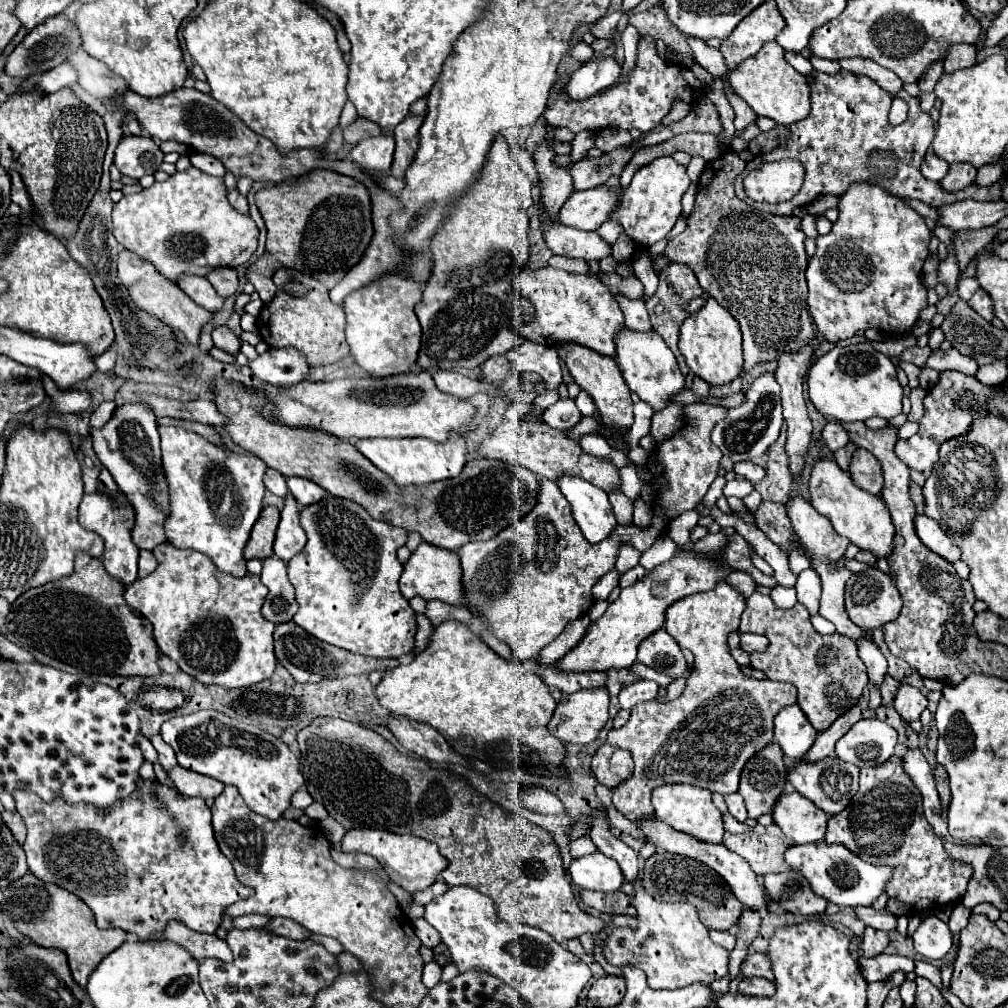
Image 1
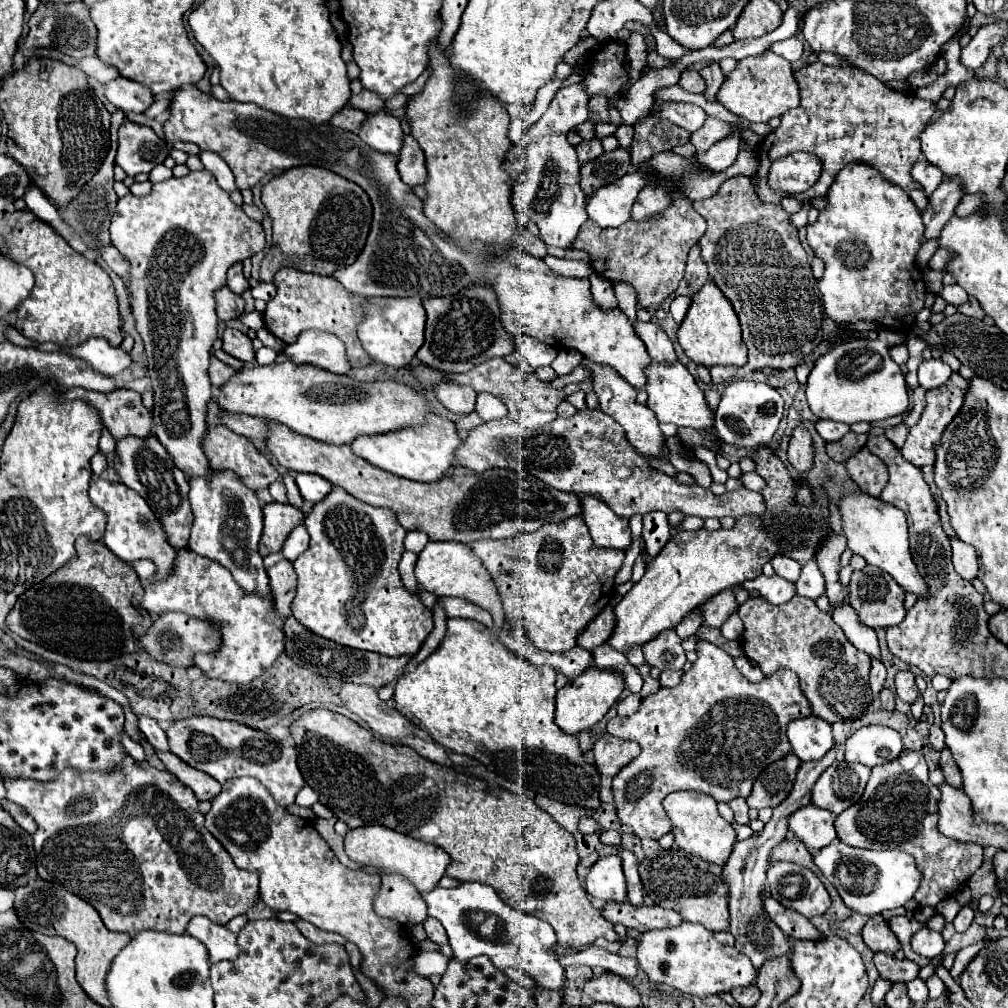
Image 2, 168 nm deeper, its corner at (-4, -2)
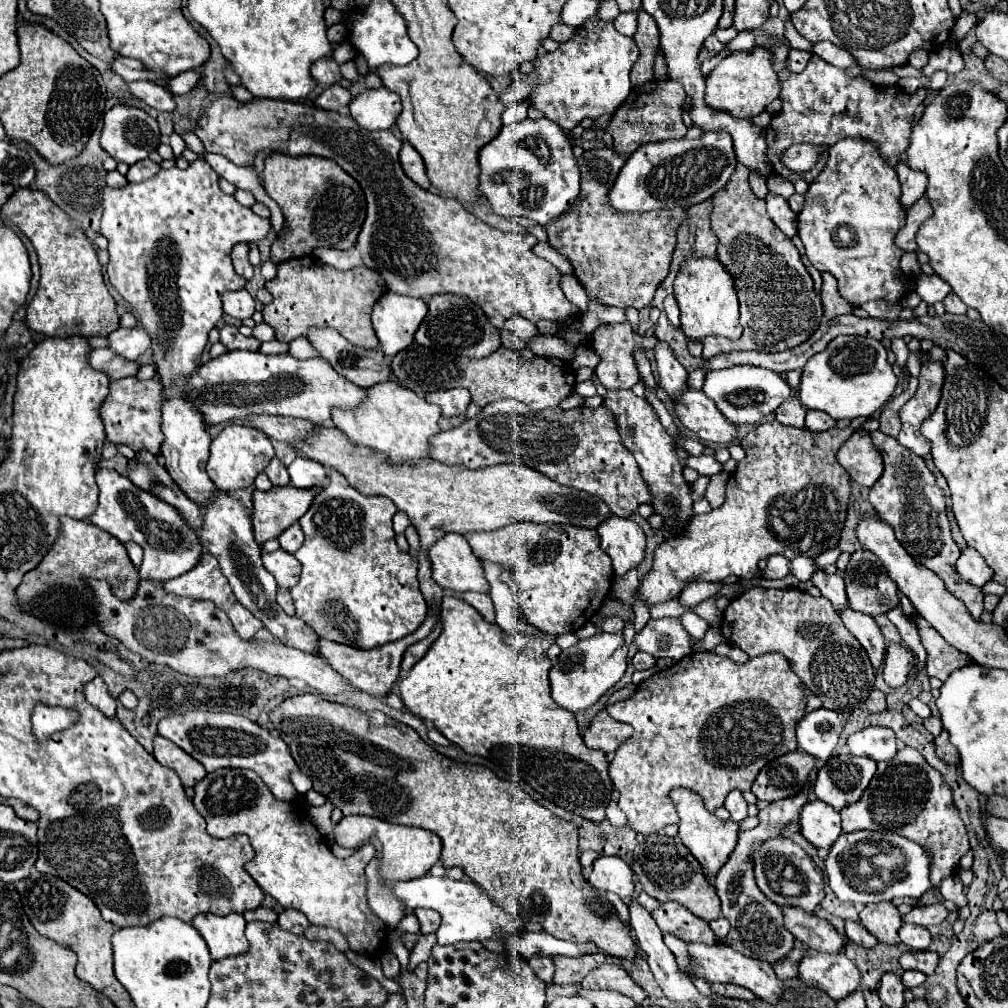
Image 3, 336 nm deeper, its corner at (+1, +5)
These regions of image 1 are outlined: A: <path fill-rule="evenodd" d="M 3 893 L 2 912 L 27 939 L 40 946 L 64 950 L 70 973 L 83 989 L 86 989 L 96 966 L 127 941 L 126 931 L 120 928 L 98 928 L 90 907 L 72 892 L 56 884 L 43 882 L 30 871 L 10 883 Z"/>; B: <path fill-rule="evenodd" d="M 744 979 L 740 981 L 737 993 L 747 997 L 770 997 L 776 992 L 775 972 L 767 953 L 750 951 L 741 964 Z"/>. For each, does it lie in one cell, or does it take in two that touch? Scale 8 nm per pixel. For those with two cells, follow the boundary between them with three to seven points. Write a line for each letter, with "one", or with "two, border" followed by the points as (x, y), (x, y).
A: one
B: two, border (745, 977), (763, 977), (774, 983)

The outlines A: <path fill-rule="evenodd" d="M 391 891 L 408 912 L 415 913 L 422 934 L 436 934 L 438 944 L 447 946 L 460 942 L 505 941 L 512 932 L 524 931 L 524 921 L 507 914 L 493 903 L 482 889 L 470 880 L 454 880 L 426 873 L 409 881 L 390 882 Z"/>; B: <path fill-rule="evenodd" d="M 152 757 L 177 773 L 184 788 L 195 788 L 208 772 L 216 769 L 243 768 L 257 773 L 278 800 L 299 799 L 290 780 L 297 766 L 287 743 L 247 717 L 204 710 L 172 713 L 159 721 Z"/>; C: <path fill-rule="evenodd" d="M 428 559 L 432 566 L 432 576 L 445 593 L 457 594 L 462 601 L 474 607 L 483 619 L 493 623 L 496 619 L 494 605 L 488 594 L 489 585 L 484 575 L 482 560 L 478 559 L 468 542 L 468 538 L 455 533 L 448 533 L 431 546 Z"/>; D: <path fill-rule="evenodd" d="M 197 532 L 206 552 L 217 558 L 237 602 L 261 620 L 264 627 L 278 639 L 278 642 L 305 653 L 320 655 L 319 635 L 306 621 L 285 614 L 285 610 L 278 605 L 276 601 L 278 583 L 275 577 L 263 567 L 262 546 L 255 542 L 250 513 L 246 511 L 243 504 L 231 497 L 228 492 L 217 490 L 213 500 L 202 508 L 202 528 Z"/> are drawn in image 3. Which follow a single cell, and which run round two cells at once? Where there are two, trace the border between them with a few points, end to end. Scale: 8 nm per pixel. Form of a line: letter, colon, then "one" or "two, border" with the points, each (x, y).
A: two, border (412, 912), (418, 907), (429, 907), (436, 910), (440, 917), (436, 933)
B: two, border (157, 734), (175, 742), (195, 758), (207, 772)
C: two, border (487, 593), (469, 590), (457, 594)
D: one

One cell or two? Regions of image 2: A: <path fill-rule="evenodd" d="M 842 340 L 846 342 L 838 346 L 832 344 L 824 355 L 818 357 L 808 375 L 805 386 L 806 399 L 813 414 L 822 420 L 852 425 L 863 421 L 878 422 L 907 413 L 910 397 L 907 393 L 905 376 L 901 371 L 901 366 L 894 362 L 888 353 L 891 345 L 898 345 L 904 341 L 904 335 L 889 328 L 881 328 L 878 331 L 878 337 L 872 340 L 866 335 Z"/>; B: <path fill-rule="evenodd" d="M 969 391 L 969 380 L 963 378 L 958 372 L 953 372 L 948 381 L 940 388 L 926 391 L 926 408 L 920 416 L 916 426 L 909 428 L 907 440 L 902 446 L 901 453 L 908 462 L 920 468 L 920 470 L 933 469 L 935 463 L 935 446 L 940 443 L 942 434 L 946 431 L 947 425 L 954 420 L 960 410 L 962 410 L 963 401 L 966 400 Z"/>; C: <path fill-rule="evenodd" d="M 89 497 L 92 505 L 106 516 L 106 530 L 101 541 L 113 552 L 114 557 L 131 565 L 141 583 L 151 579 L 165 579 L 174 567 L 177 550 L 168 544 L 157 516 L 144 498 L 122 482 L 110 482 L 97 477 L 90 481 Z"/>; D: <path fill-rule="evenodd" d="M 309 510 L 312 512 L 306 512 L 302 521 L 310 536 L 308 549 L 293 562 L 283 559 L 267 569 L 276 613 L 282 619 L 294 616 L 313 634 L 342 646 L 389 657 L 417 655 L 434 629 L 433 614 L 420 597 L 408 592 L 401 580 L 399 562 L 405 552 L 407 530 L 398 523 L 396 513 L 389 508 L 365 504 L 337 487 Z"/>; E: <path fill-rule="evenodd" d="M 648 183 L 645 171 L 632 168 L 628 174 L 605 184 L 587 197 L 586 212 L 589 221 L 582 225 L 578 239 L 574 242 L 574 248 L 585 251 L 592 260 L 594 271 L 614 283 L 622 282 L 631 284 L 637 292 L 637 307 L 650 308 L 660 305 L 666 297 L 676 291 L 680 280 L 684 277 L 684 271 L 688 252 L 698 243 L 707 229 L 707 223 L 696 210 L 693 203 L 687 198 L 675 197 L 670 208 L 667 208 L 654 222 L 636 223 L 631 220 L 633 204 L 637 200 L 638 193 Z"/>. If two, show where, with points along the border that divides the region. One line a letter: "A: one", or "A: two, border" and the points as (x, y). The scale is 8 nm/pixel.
A: one
B: one
C: two, border (132, 565), (139, 559), (147, 558), (156, 568), (152, 575), (153, 578)
D: two, border (293, 562), (296, 586), (295, 595), (290, 605), (292, 615)
E: two, border (630, 219), (621, 226), (610, 227), (601, 227), (591, 220), (589, 221)

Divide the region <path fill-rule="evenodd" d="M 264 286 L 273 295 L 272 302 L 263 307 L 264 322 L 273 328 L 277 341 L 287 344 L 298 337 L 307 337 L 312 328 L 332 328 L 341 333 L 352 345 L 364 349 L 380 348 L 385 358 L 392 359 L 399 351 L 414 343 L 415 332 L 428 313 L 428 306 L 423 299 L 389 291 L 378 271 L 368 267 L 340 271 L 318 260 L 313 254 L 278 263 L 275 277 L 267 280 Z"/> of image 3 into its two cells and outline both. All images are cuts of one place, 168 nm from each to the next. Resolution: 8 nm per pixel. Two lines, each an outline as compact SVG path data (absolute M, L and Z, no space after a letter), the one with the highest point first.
M308 254L278 263L275 277L267 280L264 286L273 300L263 307L262 315L264 322L273 328L277 341L288 344L298 337L307 337L312 328L332 328L352 345L380 348L371 315L373 306L388 289L378 271L368 267L340 271Z
M387 290L373 306L371 321L380 350L392 359L414 343L414 335L428 313L423 299Z

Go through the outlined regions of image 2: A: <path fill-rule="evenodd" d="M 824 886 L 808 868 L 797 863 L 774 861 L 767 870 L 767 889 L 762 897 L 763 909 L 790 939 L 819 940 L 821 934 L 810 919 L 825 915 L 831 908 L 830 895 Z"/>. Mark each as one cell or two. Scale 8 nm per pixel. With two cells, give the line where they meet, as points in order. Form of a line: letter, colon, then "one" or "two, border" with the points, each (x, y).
A: two, border (766, 889), (780, 903), (791, 910), (798, 911), (809, 919)

